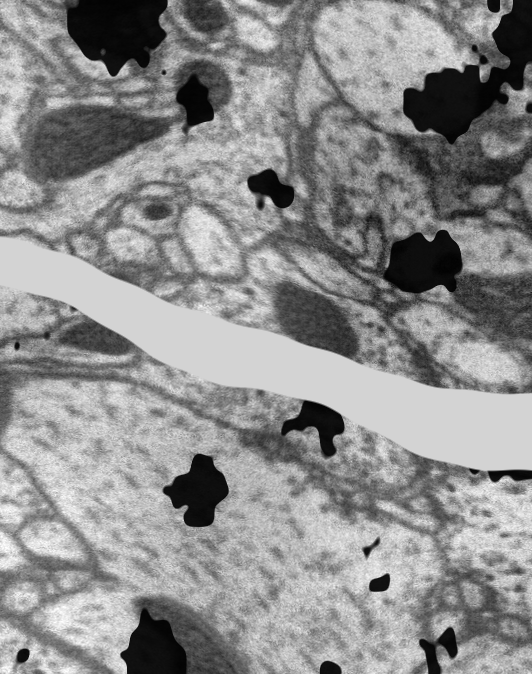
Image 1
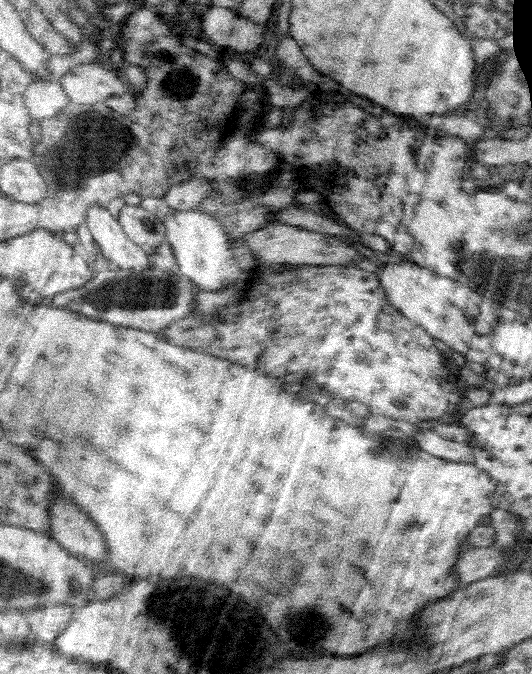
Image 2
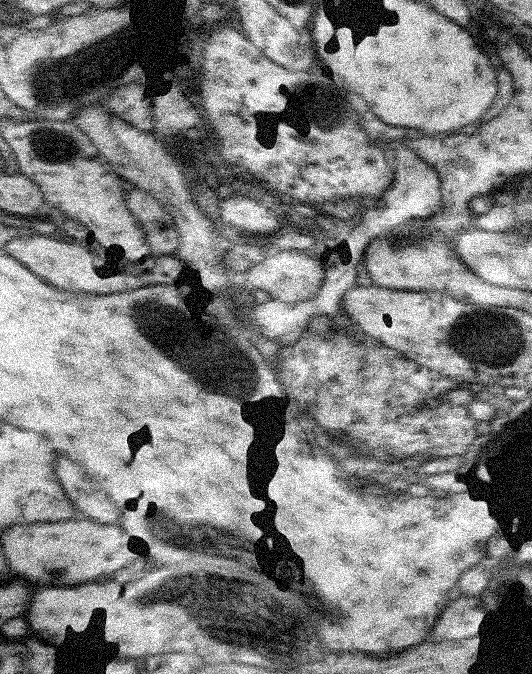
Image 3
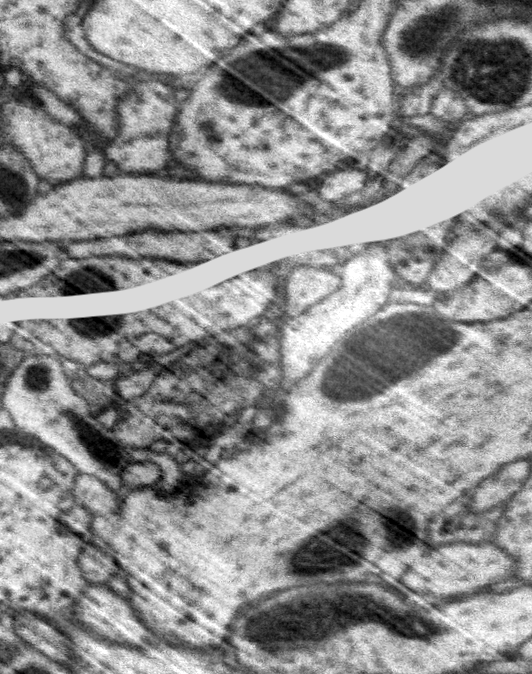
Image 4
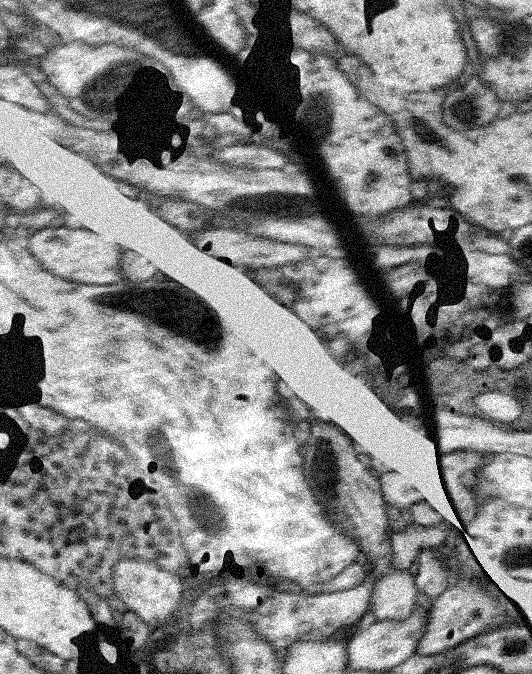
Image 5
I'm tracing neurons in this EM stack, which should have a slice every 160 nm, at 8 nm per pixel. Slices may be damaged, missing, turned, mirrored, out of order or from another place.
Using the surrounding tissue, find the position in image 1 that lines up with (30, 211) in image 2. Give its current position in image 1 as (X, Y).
(10, 211)

